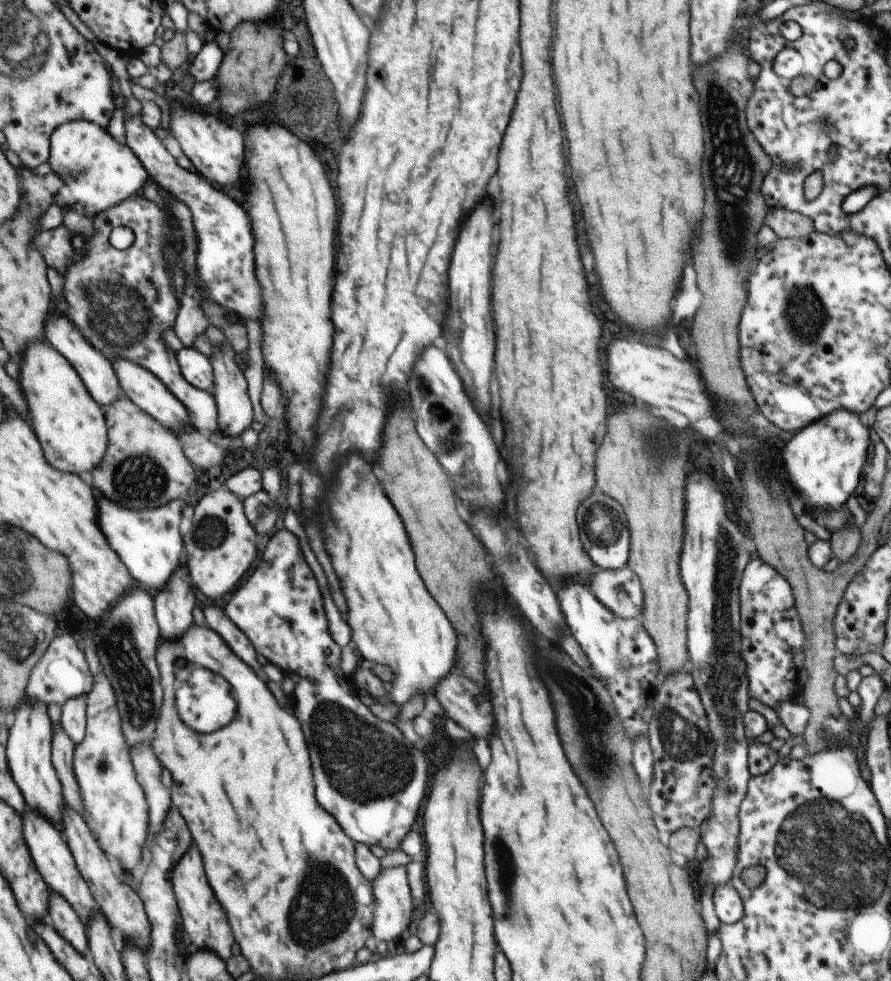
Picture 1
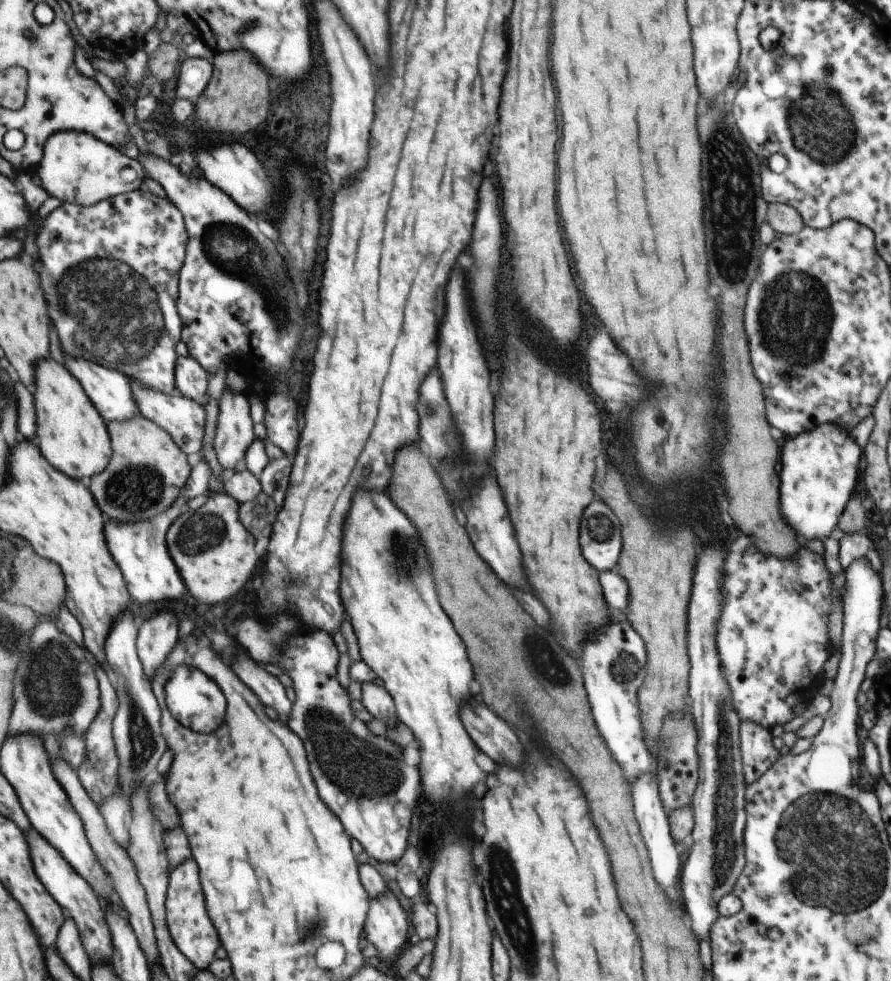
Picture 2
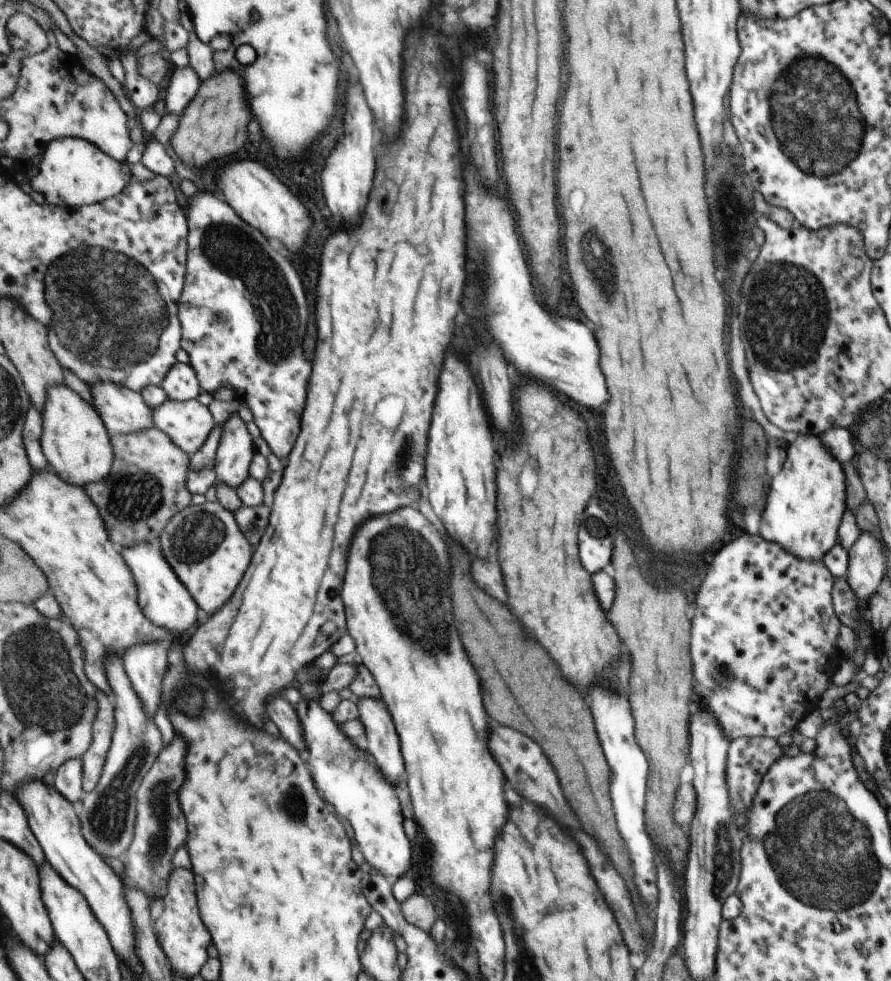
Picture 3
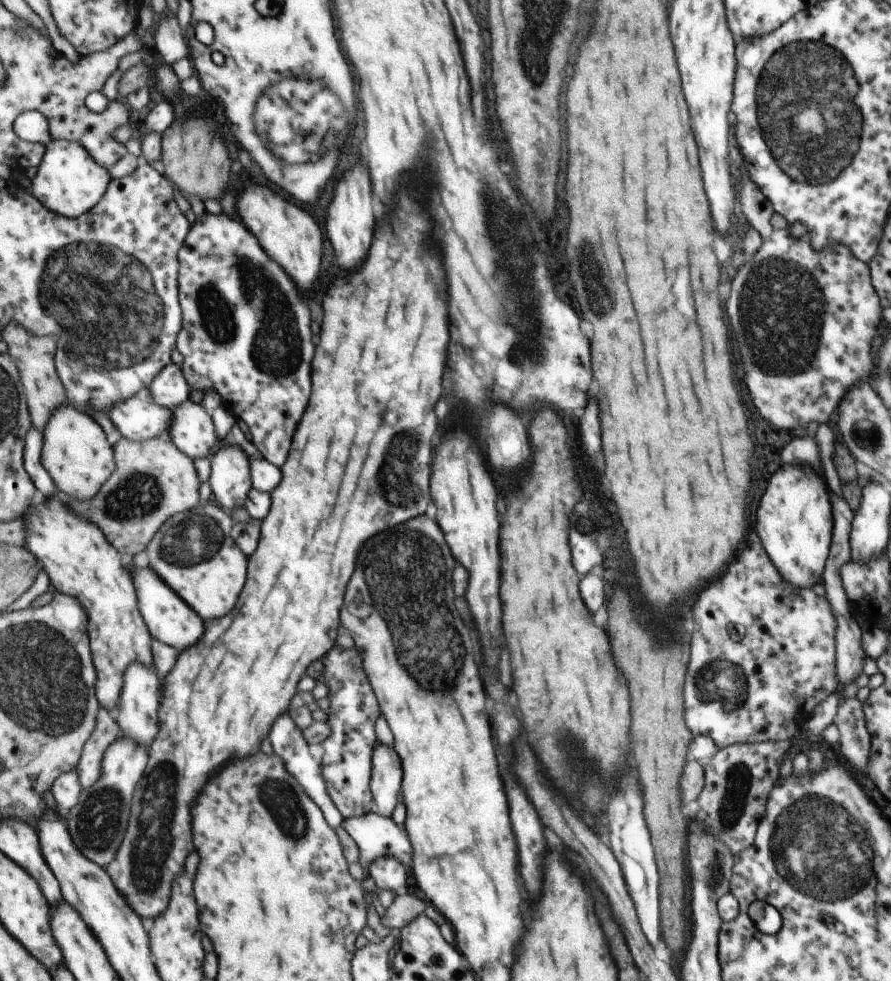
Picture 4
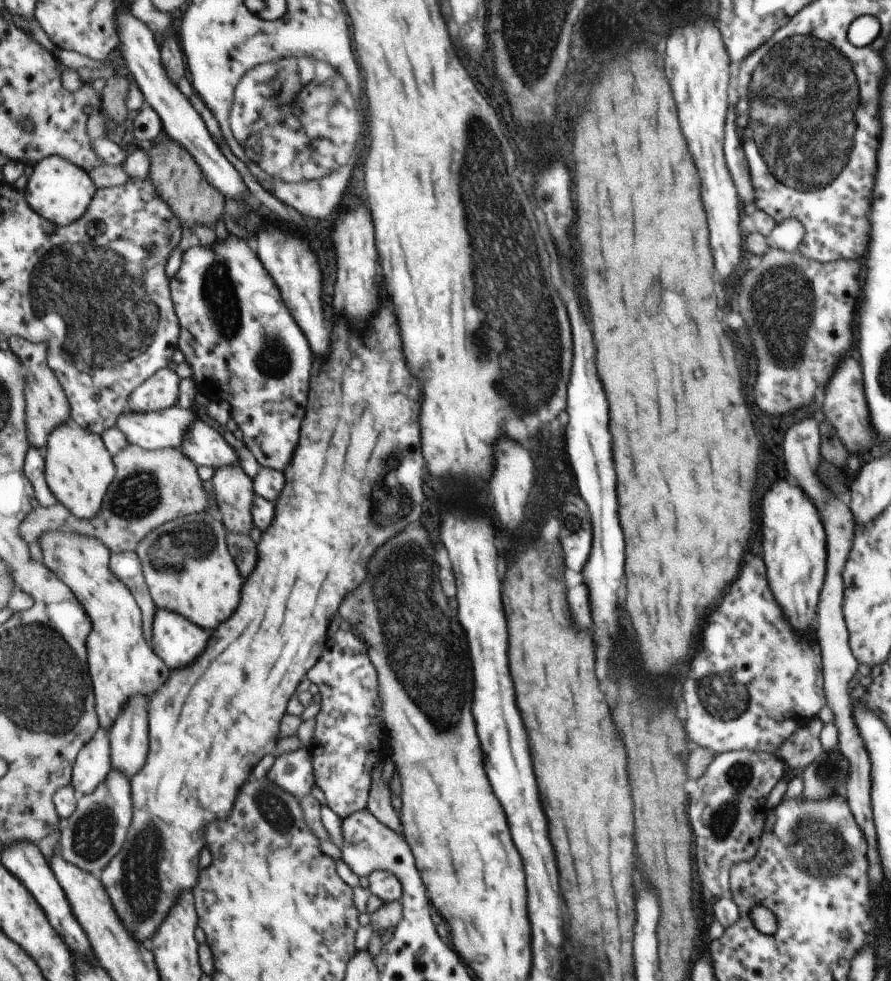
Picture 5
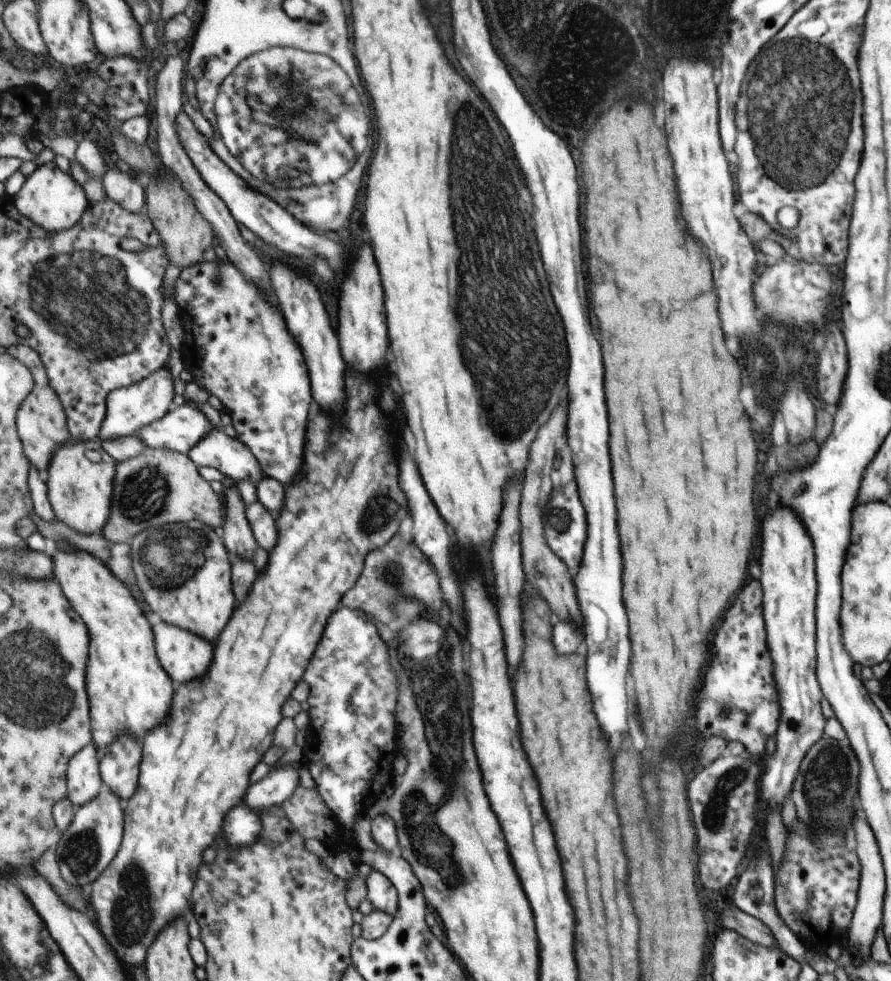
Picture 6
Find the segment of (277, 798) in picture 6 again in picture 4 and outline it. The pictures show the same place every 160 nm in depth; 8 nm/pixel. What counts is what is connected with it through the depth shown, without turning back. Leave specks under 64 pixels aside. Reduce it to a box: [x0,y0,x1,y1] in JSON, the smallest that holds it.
[271,714,345,830]

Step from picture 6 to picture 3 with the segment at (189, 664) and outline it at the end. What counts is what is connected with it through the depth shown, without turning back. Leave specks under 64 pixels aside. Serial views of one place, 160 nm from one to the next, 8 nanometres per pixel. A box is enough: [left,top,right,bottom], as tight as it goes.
[120,542,199,635]

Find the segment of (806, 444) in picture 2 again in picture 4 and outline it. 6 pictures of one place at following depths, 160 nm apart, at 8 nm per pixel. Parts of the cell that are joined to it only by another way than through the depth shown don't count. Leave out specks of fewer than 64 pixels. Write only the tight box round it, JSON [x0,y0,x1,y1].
[755,464,832,589]

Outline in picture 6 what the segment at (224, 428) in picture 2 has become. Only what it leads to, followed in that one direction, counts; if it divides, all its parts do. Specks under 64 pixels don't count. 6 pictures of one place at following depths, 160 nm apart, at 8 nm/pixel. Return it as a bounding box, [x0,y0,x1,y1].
[223,477,257,558]

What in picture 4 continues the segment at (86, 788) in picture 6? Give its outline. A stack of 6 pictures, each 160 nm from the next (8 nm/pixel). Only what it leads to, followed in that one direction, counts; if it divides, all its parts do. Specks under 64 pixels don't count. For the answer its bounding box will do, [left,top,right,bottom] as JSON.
[78,708,125,788]

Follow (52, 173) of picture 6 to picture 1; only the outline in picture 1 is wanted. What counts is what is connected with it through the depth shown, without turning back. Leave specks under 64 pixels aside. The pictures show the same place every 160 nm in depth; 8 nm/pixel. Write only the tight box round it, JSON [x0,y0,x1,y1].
[49,121,149,217]

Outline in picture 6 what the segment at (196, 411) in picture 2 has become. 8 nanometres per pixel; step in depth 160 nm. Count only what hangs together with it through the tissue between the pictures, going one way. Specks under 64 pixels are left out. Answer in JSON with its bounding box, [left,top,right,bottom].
[188,429,264,487]

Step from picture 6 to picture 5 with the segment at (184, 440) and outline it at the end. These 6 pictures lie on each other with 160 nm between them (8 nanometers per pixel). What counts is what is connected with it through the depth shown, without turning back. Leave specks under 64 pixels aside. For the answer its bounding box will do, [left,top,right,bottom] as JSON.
[116,404,197,450]

